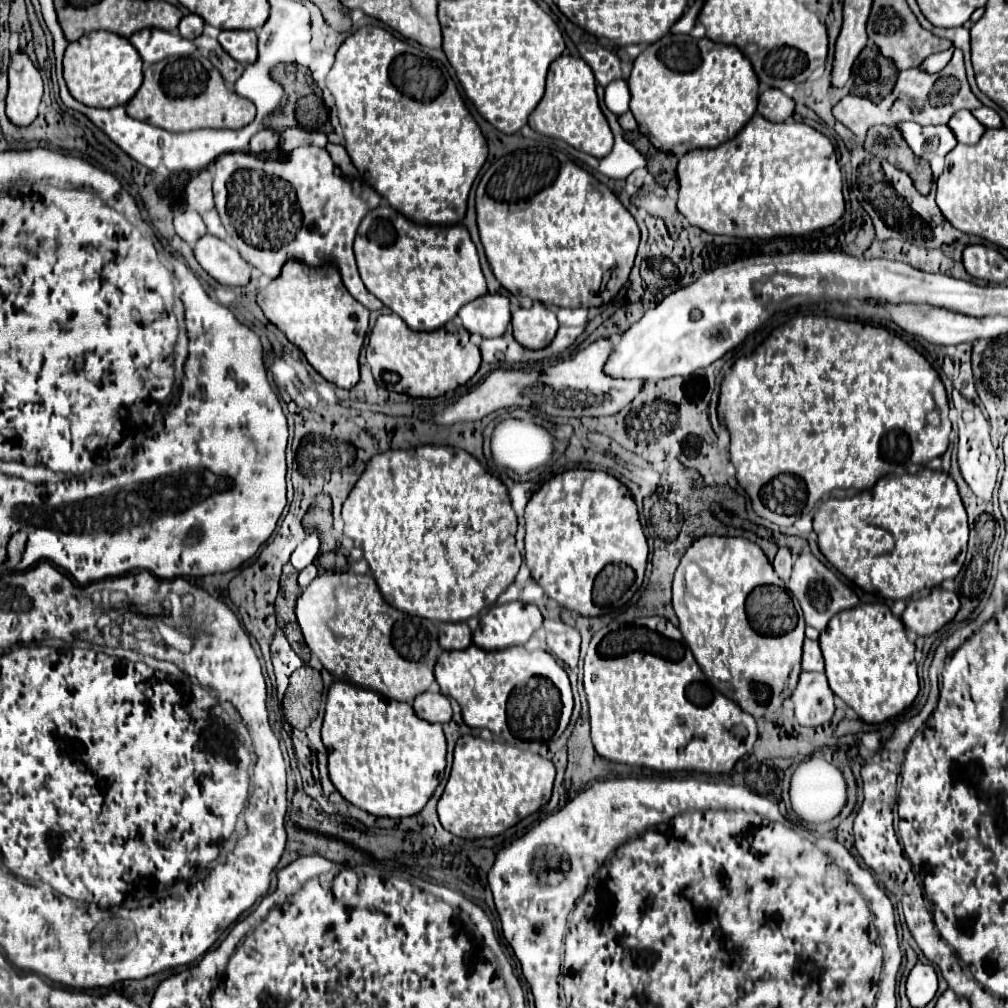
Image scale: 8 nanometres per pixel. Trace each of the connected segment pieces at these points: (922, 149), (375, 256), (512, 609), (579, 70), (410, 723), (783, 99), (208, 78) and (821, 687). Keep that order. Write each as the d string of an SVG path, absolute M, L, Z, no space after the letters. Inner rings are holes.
M902 123L898 129L902 131L914 155L928 161L948 155L957 145L956 137L948 125L920 127L918 123Z
M382 203L362 219L354 253L366 289L414 331L440 329L466 303L488 293L476 245L462 223L448 227L420 225Z
M522 601L502 603L494 605L486 615L480 617L472 643L486 651L524 645L540 627L542 613L536 605Z
M562 55L550 65L546 77L546 93L538 107L532 111L528 125L542 135L562 139L574 149L592 157L604 157L608 151L612 151L612 131L598 105L594 73L580 57Z
M334 681L326 697L322 741L328 749L330 781L352 805L378 817L410 817L422 811L446 769L446 737L442 725L418 719L412 705L388 699L376 691Z
M766 89L762 95L760 95L760 101L758 101L758 111L762 117L766 117L768 121L776 121L776 123L782 123L786 121L788 117L792 117L794 113L794 101L784 95L782 91L772 91L772 89Z
M198 51L178 59L162 59L144 67L144 83L126 105L128 115L160 129L182 133L196 129L242 129L254 121L256 107L226 87L220 71Z
M802 671L792 701L796 721L804 727L824 725L834 715L834 693L824 673Z

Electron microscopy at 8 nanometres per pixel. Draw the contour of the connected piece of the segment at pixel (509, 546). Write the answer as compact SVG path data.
M426 445L420 447L418 451L406 453L406 451L386 451L380 455L374 455L362 477L356 481L354 489L350 491L348 499L342 505L342 519L344 519L344 535L350 537L354 541L356 547L362 549L364 559L370 565L370 571L384 595L384 599L388 599L388 603L392 603L392 607L408 613L408 615L420 615L432 621L448 621L448 623L458 623L458 621L466 621L470 617L476 617L484 607L490 607L492 603L496 603L498 595L502 591L506 591L506 587L514 581L520 563L522 563L522 555L516 549L516 529L518 529L518 521L516 521L516 513L510 505L510 497L508 497L508 489L506 485L492 473L488 473L476 457L472 457L470 453L462 451L462 449L450 449L450 447L434 447L434 445Z

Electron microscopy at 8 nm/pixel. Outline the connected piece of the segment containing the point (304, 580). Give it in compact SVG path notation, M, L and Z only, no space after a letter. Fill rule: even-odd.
M310 564L305 569L299 572L298 584L301 589L305 589L318 576L316 565Z

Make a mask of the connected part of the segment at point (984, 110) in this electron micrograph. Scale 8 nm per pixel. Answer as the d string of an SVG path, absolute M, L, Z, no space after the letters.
M980 107L980 109L976 109L976 111L972 111L972 115L984 125L984 127L1002 127L1002 119L998 117L998 113L994 111L994 109L990 109L990 107Z

